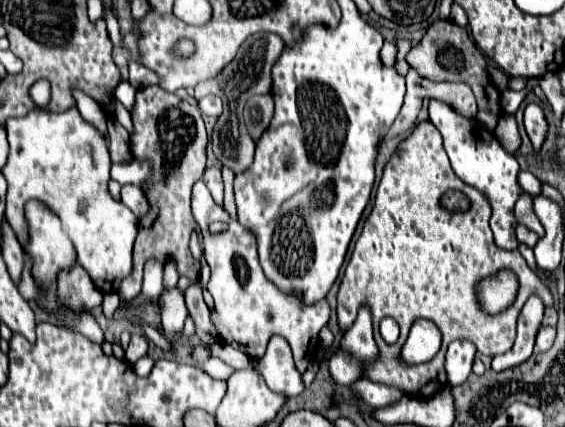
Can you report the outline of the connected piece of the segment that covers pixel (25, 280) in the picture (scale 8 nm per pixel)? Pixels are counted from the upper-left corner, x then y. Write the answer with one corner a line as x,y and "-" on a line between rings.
27,259
27,263
25,263
25,271
21,273
21,279
19,279
19,281
21,281
21,283
17,285
19,293
23,295
23,299
27,299
29,303
33,303
35,297
37,297
37,293
39,293
39,289
37,289
37,285
35,285
33,277
31,277
31,261
29,261
29,259

